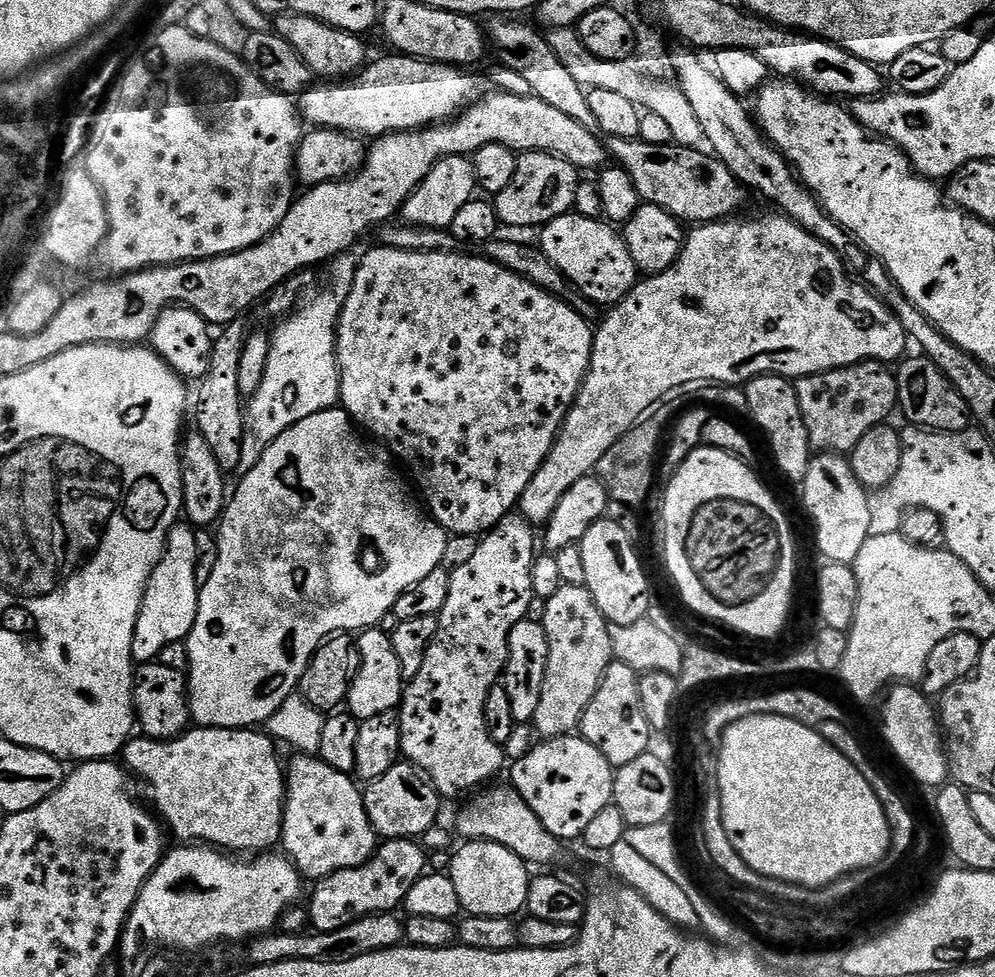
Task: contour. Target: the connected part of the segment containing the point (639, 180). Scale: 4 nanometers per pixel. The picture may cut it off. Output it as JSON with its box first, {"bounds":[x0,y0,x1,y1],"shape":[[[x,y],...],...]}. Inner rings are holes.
{"bounds":[606,136,746,225],"shape":[[[617,136],[607,137],[606,147],[609,157],[619,167],[624,168],[626,174],[630,174],[643,203],[653,204],[666,210],[685,225],[715,224],[717,220],[730,220],[737,214],[743,213],[740,211],[744,208],[744,195],[746,195],[744,185],[734,178],[734,174],[722,161],[699,147],[677,147],[674,143],[666,146],[650,146],[650,142],[639,138],[627,140]]]}

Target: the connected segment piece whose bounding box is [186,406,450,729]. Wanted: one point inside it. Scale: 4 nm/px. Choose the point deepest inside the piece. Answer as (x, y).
(323, 537)

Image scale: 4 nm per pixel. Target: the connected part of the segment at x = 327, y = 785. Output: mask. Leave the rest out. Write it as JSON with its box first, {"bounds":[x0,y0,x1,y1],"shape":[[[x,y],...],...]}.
{"bounds":[282,754,378,882],"shape":[[[296,754],[293,757],[293,760],[287,761],[286,764],[286,795],[282,825],[283,851],[295,864],[301,877],[308,879],[309,876],[309,881],[312,882],[343,868],[362,866],[376,851],[378,837],[366,814],[361,785],[355,779],[350,778],[349,773],[334,770],[334,766],[326,766],[326,762],[321,760],[319,755]]]}

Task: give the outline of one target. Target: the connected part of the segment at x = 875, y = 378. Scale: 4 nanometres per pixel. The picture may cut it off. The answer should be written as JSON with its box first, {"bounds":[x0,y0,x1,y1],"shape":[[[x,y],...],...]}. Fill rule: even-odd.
{"bounds":[795,362,898,454],"shape":[[[880,362],[851,364],[849,368],[835,368],[829,372],[819,372],[813,376],[802,376],[795,381],[798,406],[801,408],[802,421],[805,422],[811,447],[820,454],[848,454],[859,440],[870,430],[885,423],[888,415],[898,408],[896,399],[896,378],[891,371],[887,372]]]}

